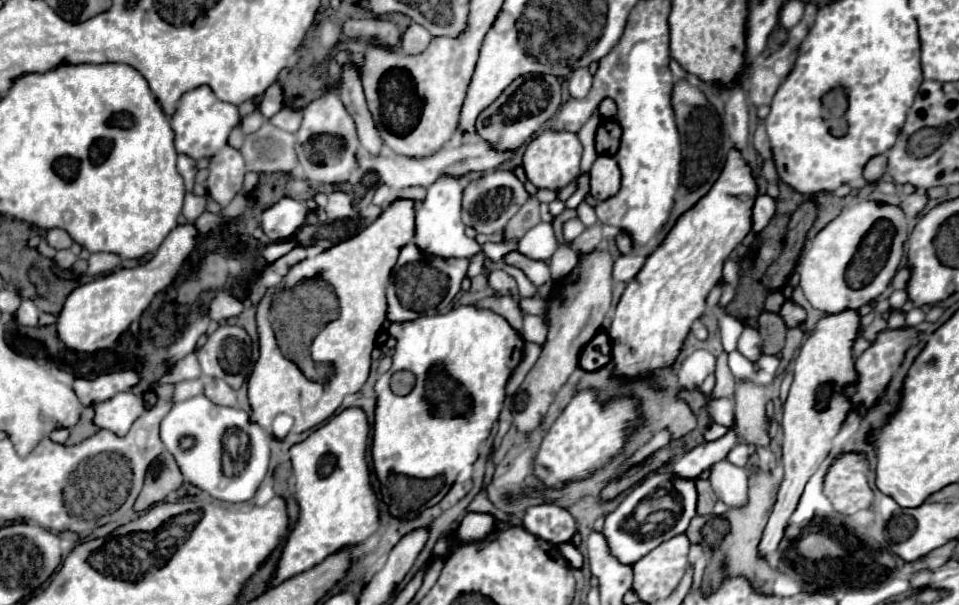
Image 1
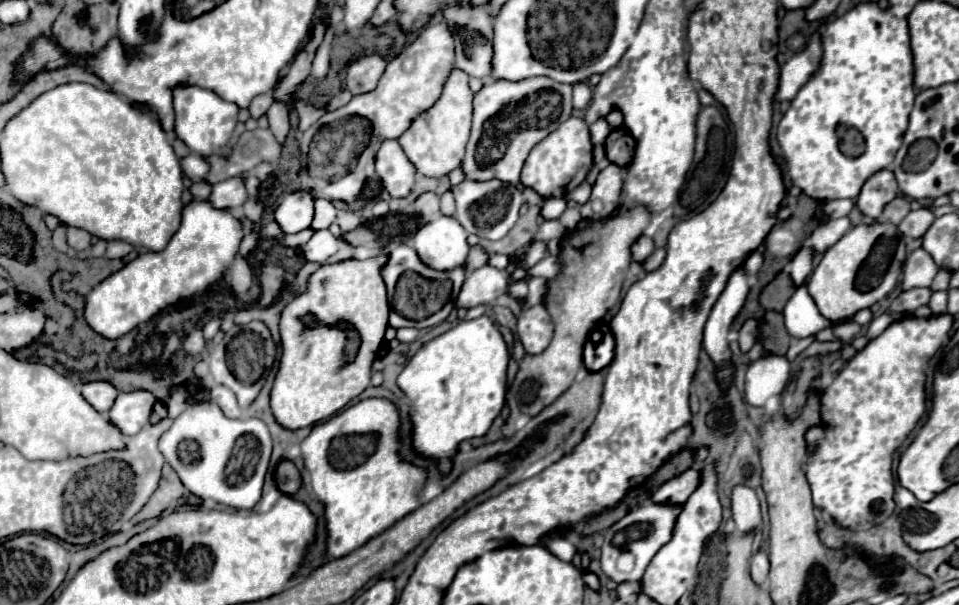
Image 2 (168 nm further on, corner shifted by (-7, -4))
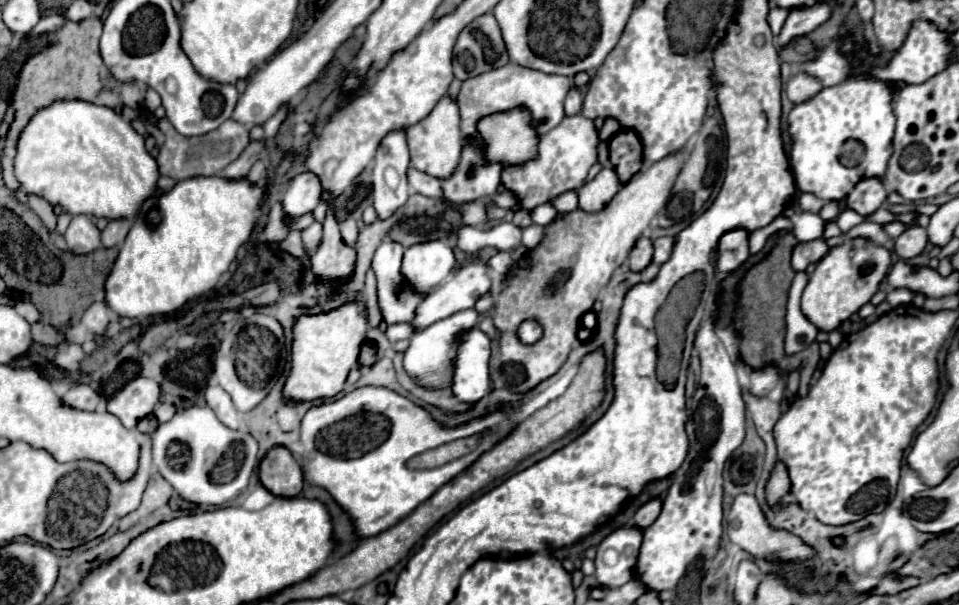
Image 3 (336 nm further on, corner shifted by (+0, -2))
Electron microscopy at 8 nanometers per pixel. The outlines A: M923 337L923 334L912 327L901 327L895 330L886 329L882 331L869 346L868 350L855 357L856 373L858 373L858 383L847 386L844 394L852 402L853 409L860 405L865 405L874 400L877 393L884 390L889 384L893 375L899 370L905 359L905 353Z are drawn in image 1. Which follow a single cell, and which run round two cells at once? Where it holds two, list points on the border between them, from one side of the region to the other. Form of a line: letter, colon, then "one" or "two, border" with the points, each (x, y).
A: one

